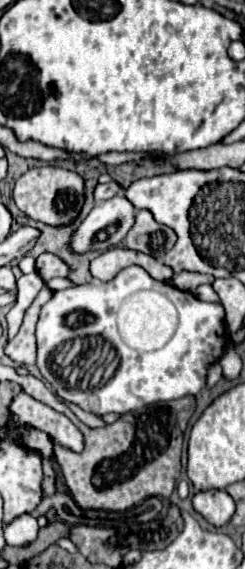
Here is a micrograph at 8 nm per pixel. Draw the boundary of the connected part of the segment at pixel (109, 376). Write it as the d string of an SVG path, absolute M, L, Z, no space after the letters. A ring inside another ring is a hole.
M138 266L124 268L116 282L94 282L60 290L40 312L36 366L64 400L98 416L108 412L124 414L146 404L198 394L206 384L208 366L218 362L226 350L224 312L222 304L202 302L190 292L184 292L184 298L176 296L174 286L154 280ZM168 288L172 288L174 296L168 296ZM144 290L146 294L168 296L178 314L176 328L168 340L148 334L148 340L152 340L148 350L138 348L136 340L132 344L120 328L122 304Z

